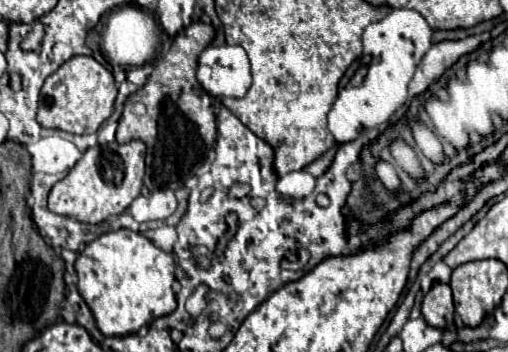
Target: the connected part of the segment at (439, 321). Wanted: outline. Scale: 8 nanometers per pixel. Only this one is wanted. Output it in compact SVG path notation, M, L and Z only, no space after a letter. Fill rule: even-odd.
M433 285L423 299L421 313L431 327L453 327L453 297L449 285Z

